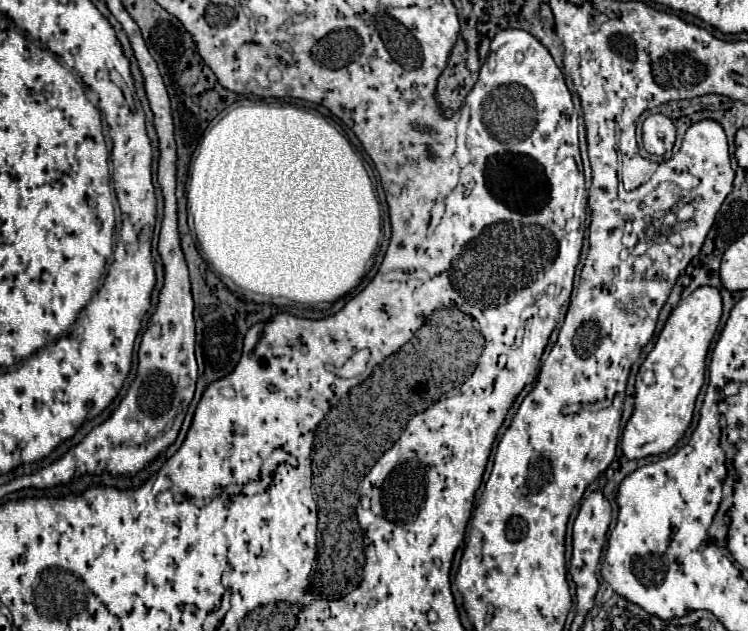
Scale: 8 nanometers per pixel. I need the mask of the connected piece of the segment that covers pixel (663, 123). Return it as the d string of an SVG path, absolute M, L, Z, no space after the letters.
M650 114L642 126L642 138L644 138L644 148L650 154L664 156L674 146L676 138L674 122L664 114Z

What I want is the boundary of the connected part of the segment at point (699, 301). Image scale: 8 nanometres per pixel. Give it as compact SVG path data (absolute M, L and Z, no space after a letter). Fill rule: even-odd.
M700 286L694 290L688 298L680 300L678 306L672 310L668 316L658 342L654 350L648 354L644 360L644 368L650 368L654 374L654 384L644 384L642 378L636 378L636 394L634 394L634 412L622 432L622 452L626 458L646 458L646 456L658 456L662 452L668 452L686 432L690 426L692 414L694 414L694 404L698 398L698 392L704 384L704 370L706 370L706 354L710 348L710 342L714 338L714 332L718 328L722 316L722 298L716 288L710 286Z

